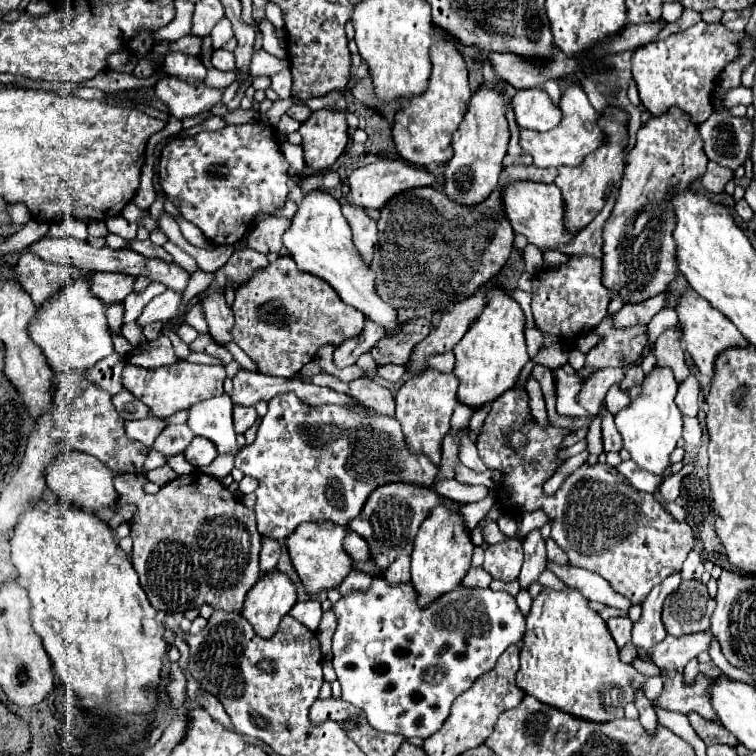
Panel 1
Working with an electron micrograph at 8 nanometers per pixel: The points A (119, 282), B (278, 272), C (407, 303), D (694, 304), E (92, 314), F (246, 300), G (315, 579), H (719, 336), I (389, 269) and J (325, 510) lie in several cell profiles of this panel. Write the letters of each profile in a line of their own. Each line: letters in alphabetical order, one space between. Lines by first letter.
A
B F
C I
D H
E
G
J

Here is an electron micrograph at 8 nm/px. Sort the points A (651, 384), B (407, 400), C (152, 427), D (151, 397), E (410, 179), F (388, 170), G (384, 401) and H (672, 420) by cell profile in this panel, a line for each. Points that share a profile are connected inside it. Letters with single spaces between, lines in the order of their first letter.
A H
B
C
D
E F
G

